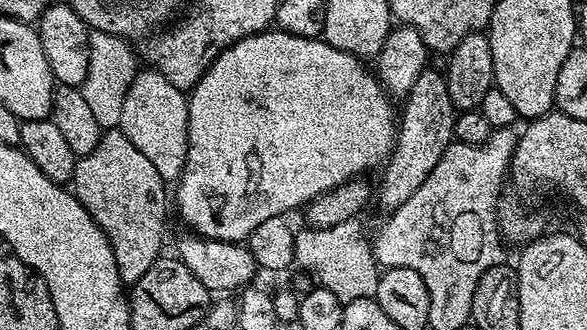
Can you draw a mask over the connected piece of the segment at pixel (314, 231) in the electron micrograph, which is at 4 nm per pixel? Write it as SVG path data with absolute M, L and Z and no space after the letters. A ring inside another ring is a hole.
M358 218L346 219L343 222L338 222L337 225L329 227L304 227L300 228L294 239L294 257L297 267L305 269L311 273L316 279L315 281L323 286L331 293L336 294L337 299L343 304L349 301L363 300L374 298L377 291L377 281L380 277L379 265L373 255L370 240L365 239L363 229Z

